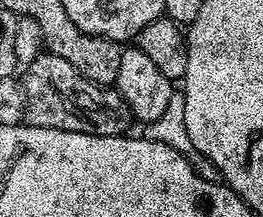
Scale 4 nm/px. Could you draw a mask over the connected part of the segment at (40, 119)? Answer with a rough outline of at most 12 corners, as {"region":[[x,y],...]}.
{"region":[[44,51],[25,68],[25,124],[116,137],[119,90]]}

